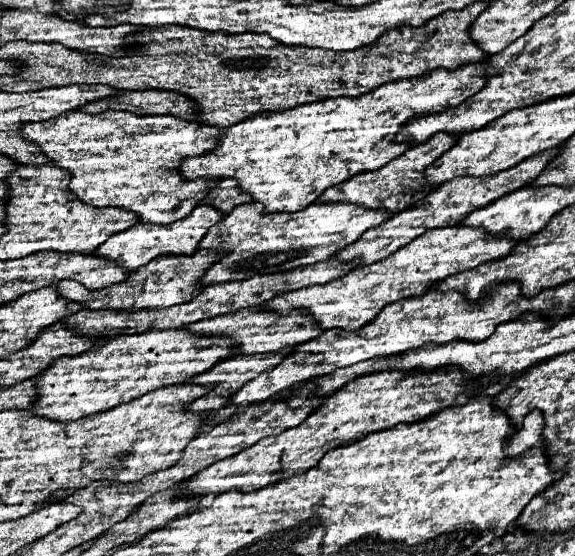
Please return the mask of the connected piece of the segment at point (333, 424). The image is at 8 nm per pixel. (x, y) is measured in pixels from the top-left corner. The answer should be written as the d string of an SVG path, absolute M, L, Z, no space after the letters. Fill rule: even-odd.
M446 366L430 374L406 372L404 376L402 370L392 368L392 370L360 376L348 382L342 390L330 394L326 402L318 406L302 424L288 428L278 436L268 436L264 440L258 440L254 446L244 448L240 454L234 454L234 458L224 458L222 462L214 462L214 466L208 466L206 470L194 474L194 478L184 480L180 492L190 500L194 496L204 498L208 494L218 496L228 490L254 492L274 482L304 474L312 466L316 466L320 458L332 448L360 440L370 432L392 428L400 422L410 424L422 420L434 414L436 410L452 406L458 394L464 392L474 394L470 390L474 380L476 378L466 378L460 370L454 370L454 366Z

